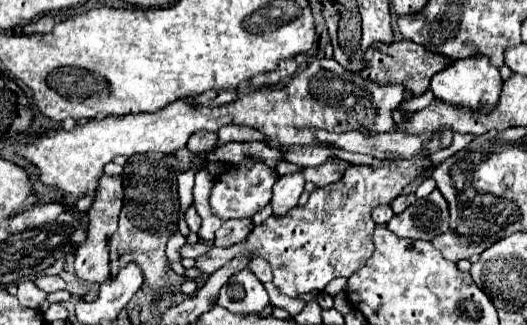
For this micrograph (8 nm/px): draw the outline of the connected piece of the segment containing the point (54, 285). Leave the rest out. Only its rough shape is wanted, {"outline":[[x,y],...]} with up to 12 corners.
{"outline":[[40,275],[36,287],[52,293],[64,289],[60,275]]}

